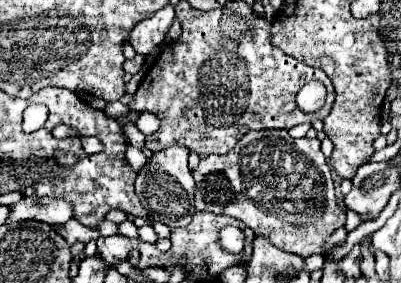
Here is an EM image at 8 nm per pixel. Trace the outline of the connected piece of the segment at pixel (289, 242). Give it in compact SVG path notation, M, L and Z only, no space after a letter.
M250 131L244 135L244 139L240 139L240 143L236 143L236 147L228 153L228 155L210 155L210 159L202 159L198 169L194 171L194 179L196 179L196 197L194 197L194 205L196 205L196 211L208 211L208 213L214 213L214 215L230 215L234 219L240 219L244 221L246 227L250 227L254 231L254 237L266 237L270 239L272 245L276 245L278 249L286 251L286 253L294 253L294 255L300 255L302 259L314 255L314 253L322 253L322 245L324 241L338 229L338 227L344 227L346 223L346 211L342 207L338 207L336 203L336 195L334 195L334 181L330 177L330 167L326 163L326 157L322 155L320 151L320 141L314 139L314 159L310 159L308 155L312 153L310 149L310 139L292 139L288 135L288 131Z

